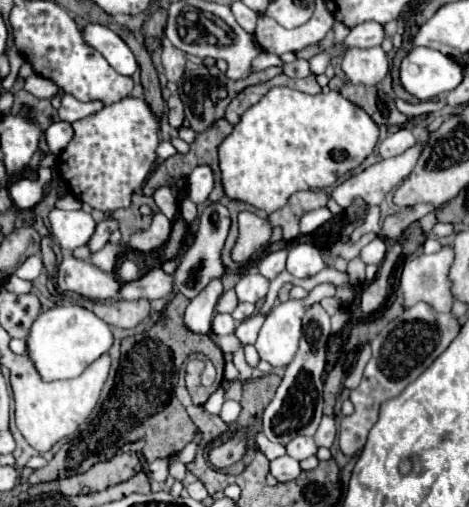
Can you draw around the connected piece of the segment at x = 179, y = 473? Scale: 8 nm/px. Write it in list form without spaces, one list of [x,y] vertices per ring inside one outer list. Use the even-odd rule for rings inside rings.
[[[171,455],[171,465],[169,465],[169,475],[175,477],[177,481],[181,481],[185,477],[185,463],[177,461],[177,455]]]

